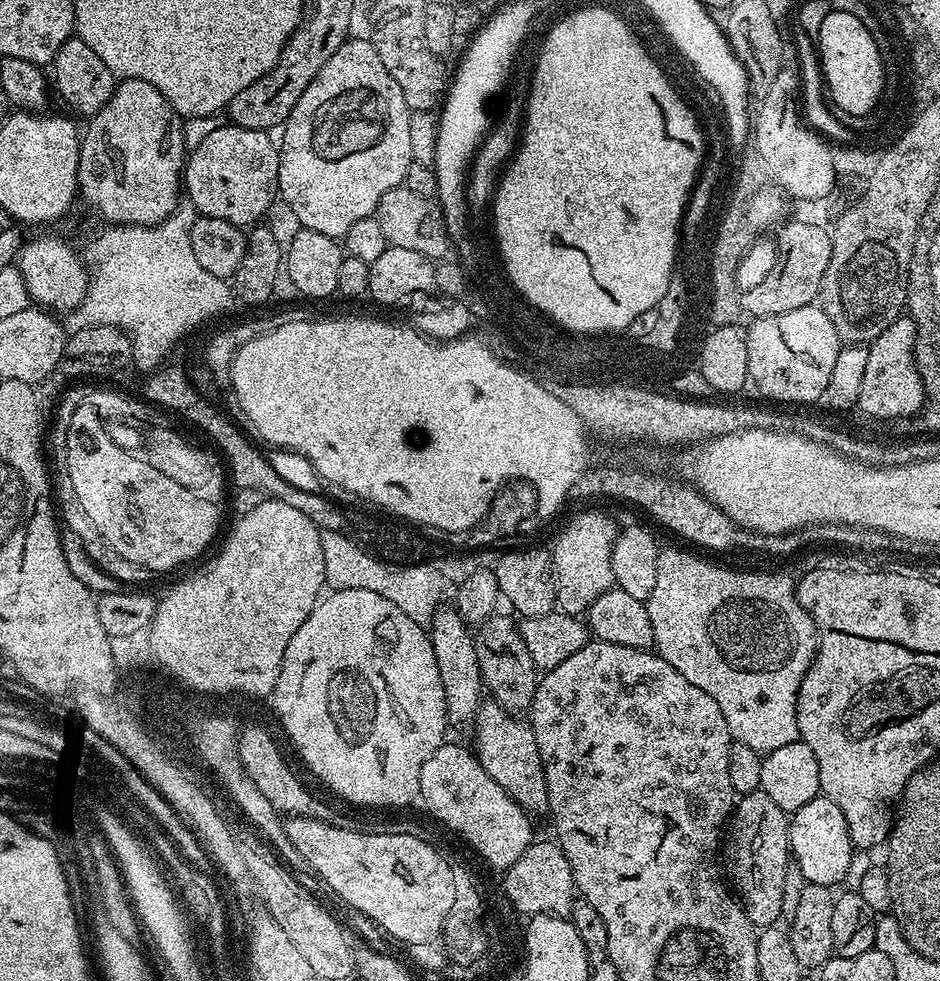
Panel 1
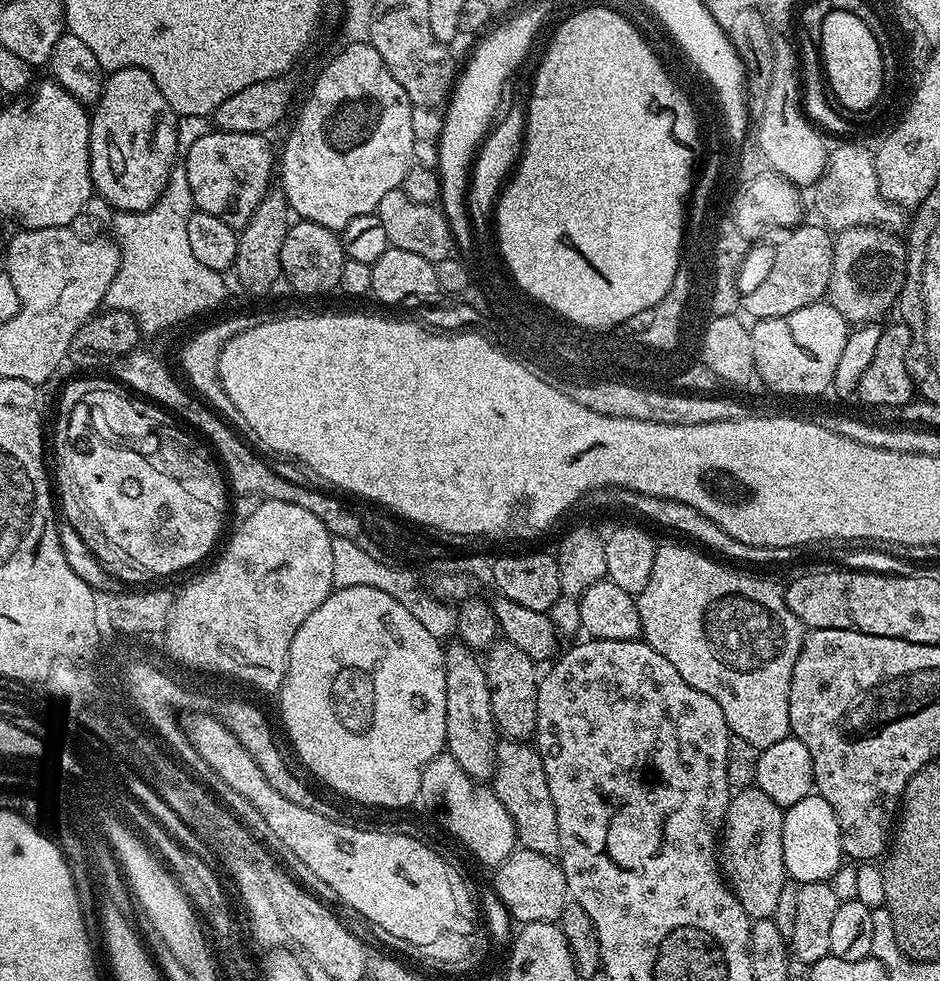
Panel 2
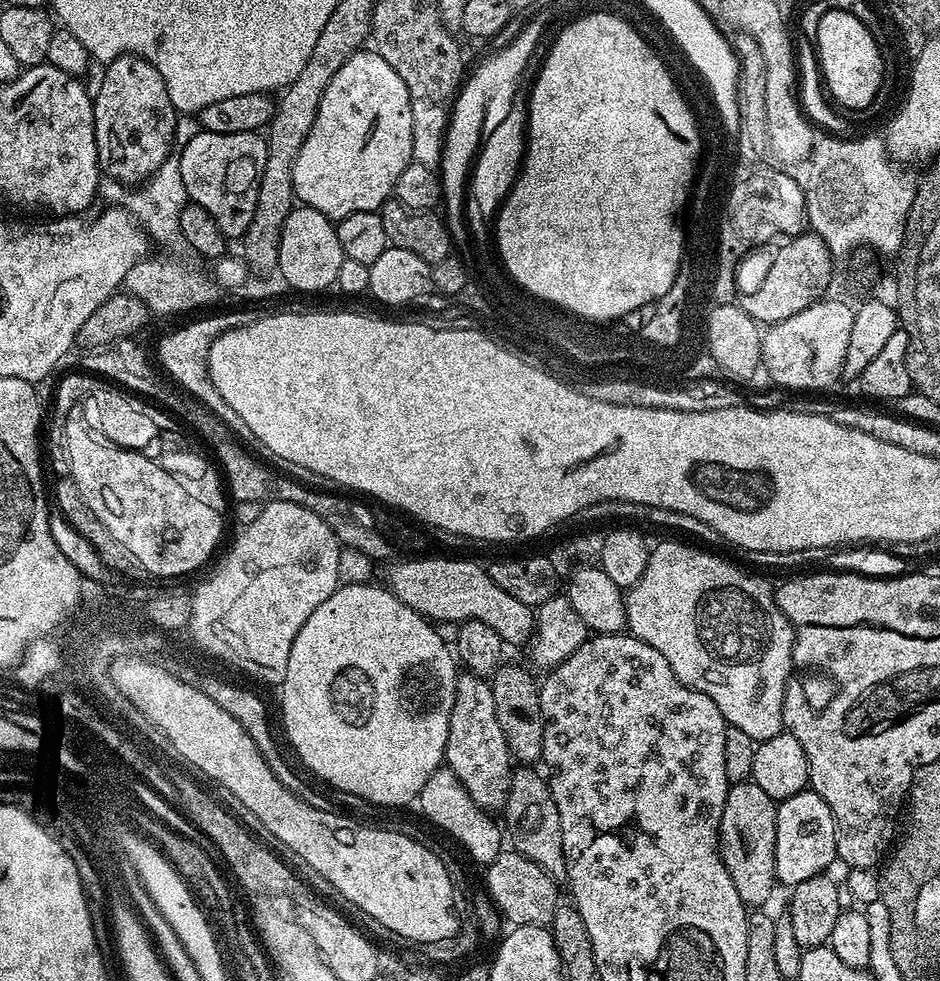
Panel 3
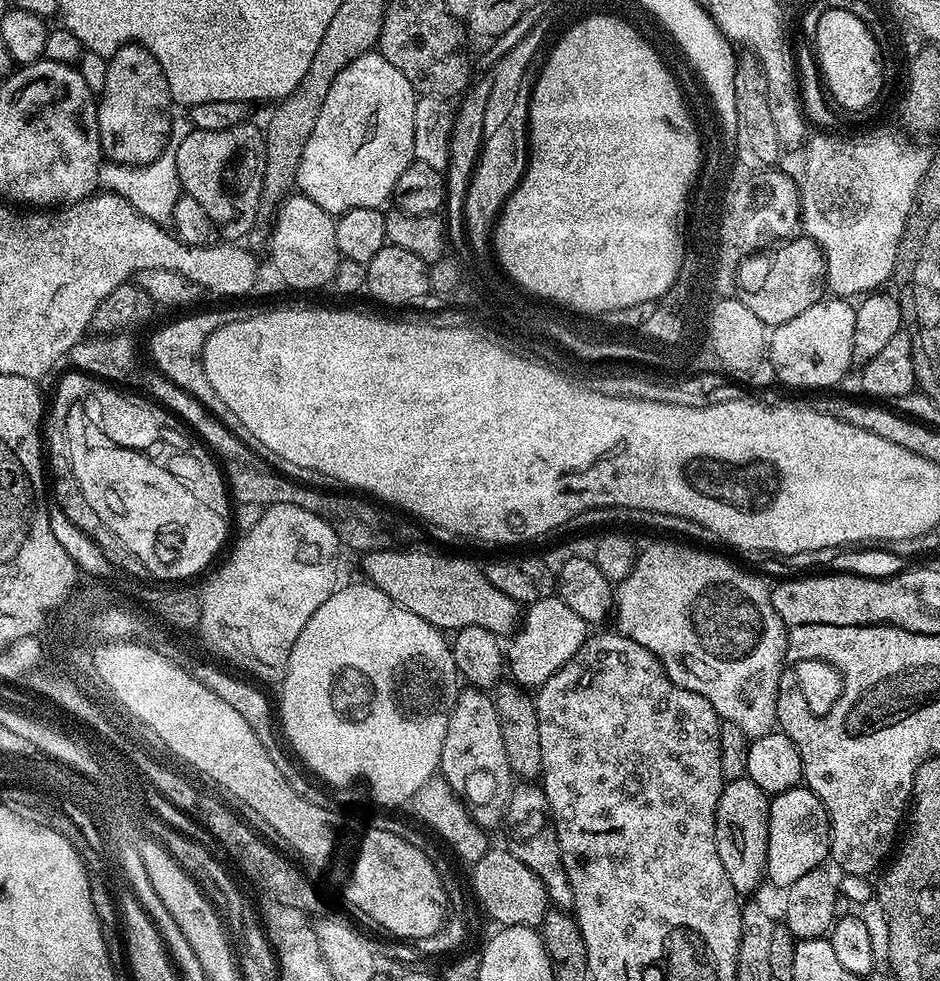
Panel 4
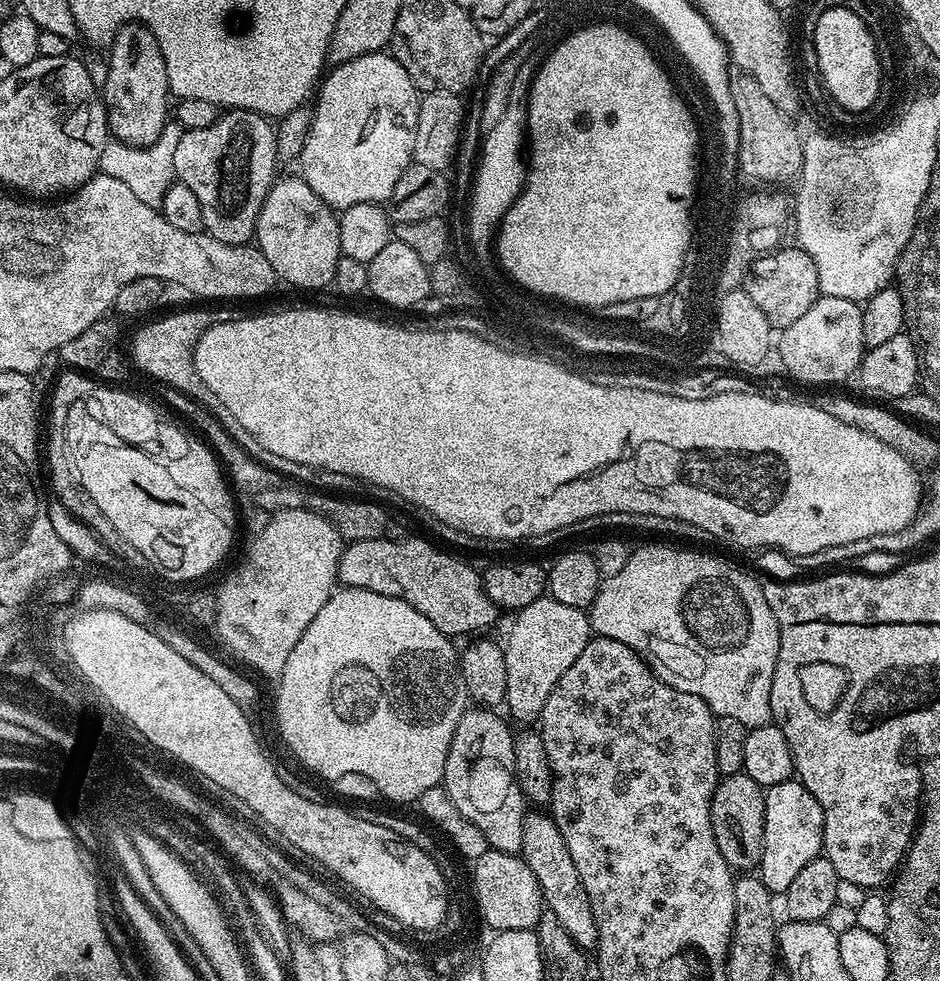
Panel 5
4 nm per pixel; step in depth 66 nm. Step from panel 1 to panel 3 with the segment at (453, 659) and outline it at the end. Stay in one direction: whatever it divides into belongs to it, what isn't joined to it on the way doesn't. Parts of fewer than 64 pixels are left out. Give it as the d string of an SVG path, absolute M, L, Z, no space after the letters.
M467 670L461 671L456 677L456 701L448 723L444 764L452 771L454 778L462 782L477 806L485 810L503 809L508 800L514 761L508 755L506 740L498 726L491 683Z

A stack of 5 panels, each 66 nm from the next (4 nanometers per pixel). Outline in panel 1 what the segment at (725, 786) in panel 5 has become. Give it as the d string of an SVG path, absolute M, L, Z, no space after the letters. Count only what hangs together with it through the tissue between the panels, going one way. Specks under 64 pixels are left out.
M754 791L741 795L735 801L730 823L726 828L726 843L722 848L723 855L724 852L728 855L726 876L748 916L748 921L756 930L775 925L781 919L783 879L790 863L789 823L789 813L782 811L771 800L770 794Z

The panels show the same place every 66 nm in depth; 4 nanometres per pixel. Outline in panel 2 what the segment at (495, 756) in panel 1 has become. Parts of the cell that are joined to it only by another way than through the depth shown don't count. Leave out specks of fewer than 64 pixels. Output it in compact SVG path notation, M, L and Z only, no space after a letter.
M513 739L497 743L496 775L490 787L502 806L506 806L514 822L519 847L534 850L543 856L559 857L558 814L554 810L554 798L550 798L550 786L546 782L542 758L531 743Z

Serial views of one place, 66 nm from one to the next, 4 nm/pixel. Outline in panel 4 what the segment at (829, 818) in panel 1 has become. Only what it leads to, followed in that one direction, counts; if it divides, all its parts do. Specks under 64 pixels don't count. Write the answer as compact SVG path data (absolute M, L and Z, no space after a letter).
M807 786L777 792L770 800L767 879L779 890L787 890L802 874L825 863L830 856L832 831L822 802Z

